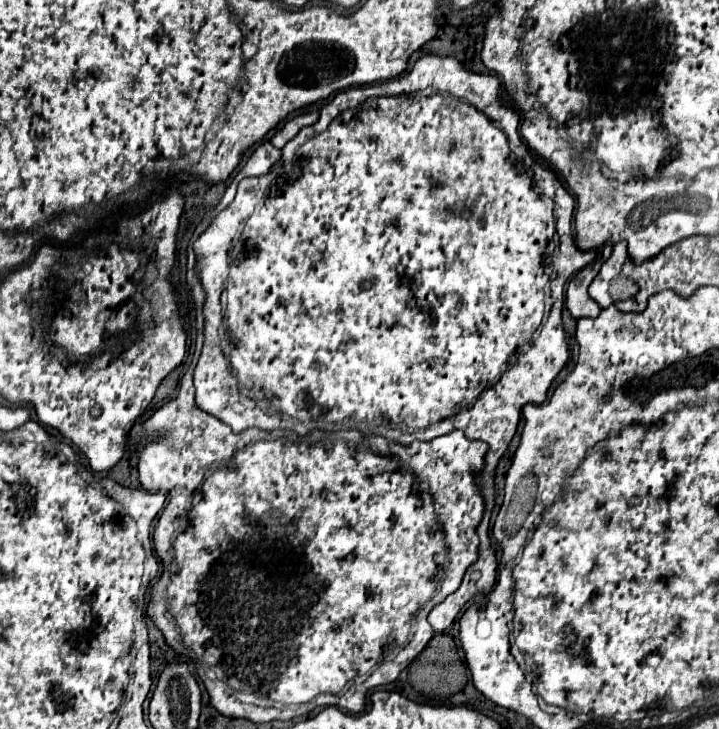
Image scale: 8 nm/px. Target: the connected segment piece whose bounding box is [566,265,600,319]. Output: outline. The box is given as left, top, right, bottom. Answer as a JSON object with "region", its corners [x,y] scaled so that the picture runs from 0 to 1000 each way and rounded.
{"region":[[[809,369],[790,391],[790,399],[787,399],[787,421],[793,427],[793,432],[798,438],[807,438],[807,435],[829,435],[834,429],[834,421],[829,413],[821,410],[818,405],[818,388],[815,388],[815,372],[832,372],[826,369]]]}

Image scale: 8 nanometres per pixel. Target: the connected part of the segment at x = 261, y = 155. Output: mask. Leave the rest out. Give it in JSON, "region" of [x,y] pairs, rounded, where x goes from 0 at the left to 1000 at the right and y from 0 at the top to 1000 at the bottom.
{"region":[[[364,196],[362,202],[353,204],[353,210],[348,213],[348,218],[342,221],[342,226],[334,232],[334,237],[323,246],[320,257],[328,257],[337,246],[342,243],[359,243],[376,235],[376,229],[392,215],[392,207],[384,204],[378,196]]]}

